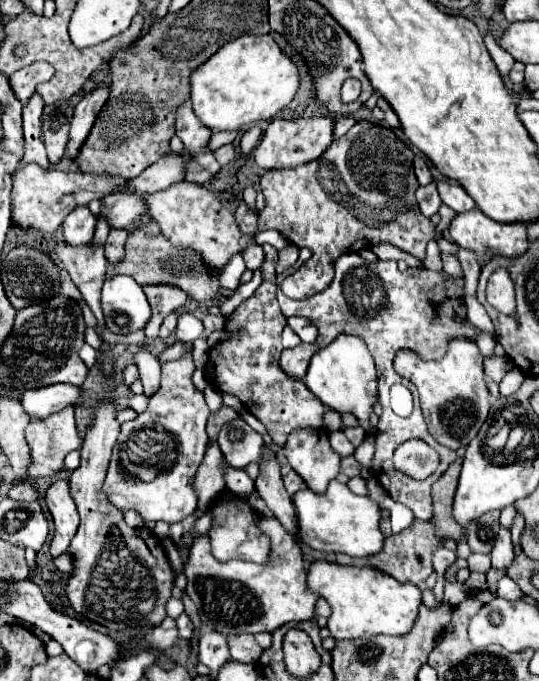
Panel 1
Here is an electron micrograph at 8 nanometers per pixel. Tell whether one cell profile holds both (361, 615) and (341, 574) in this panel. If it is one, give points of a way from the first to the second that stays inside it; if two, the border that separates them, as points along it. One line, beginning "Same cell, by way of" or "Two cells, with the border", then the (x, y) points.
Same cell, by way of (348, 595)

